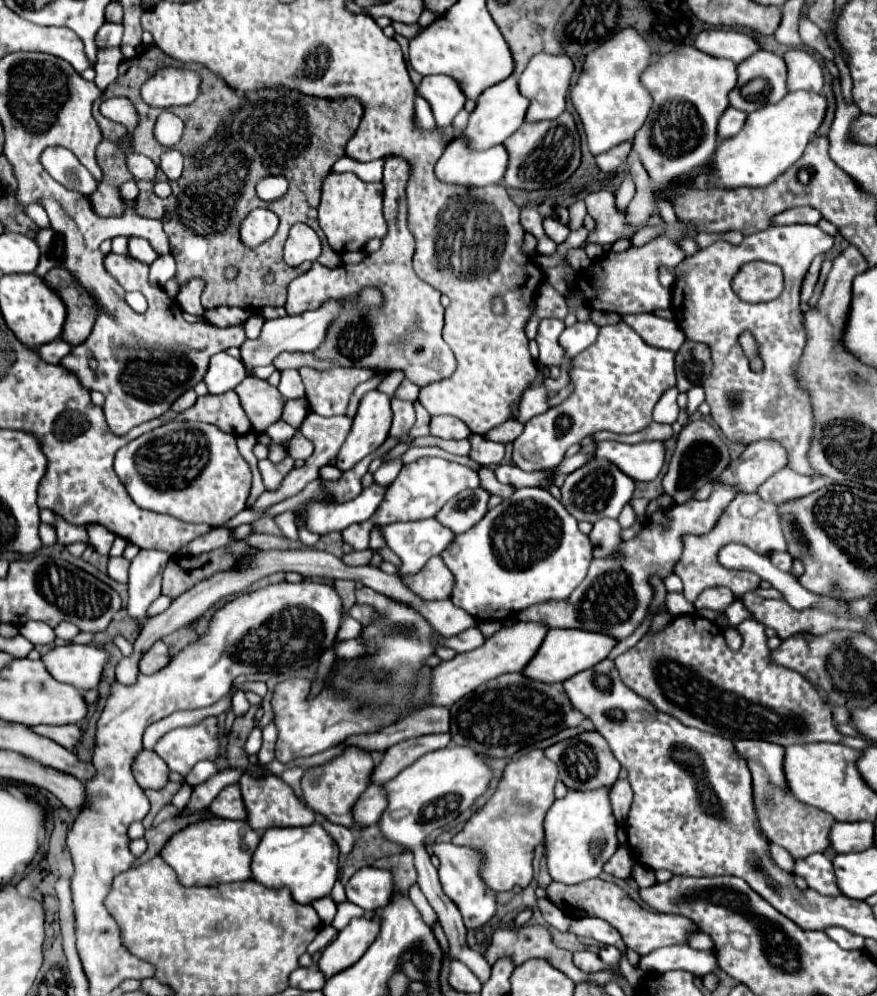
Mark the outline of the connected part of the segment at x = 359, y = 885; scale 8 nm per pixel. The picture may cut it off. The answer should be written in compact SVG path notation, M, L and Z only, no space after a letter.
M366 866L346 884L346 896L366 912L384 908L394 896L394 878L388 870Z

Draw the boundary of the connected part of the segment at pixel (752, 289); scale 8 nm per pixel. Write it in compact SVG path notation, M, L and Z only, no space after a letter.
M758 260L746 264L732 286L744 302L768 302L784 290L784 276L779 266Z

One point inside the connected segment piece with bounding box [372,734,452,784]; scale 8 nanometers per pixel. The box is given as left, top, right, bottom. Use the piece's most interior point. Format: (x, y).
(402, 754)

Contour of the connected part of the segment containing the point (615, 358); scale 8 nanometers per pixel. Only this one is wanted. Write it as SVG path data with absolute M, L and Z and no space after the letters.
M620 322L614 326L602 326L598 340L588 346L584 352L580 352L572 362L572 384L574 392L570 398L566 398L562 404L550 408L548 412L532 418L524 434L516 440L516 448L512 454L514 464L518 464L522 470L534 472L534 470L546 470L554 468L564 460L564 454L568 446L580 442L584 436L590 436L598 430L610 430L616 434L632 434L642 428L646 428L652 422L652 410L660 396L676 386L676 374L674 374L674 352L648 346L628 324Z

